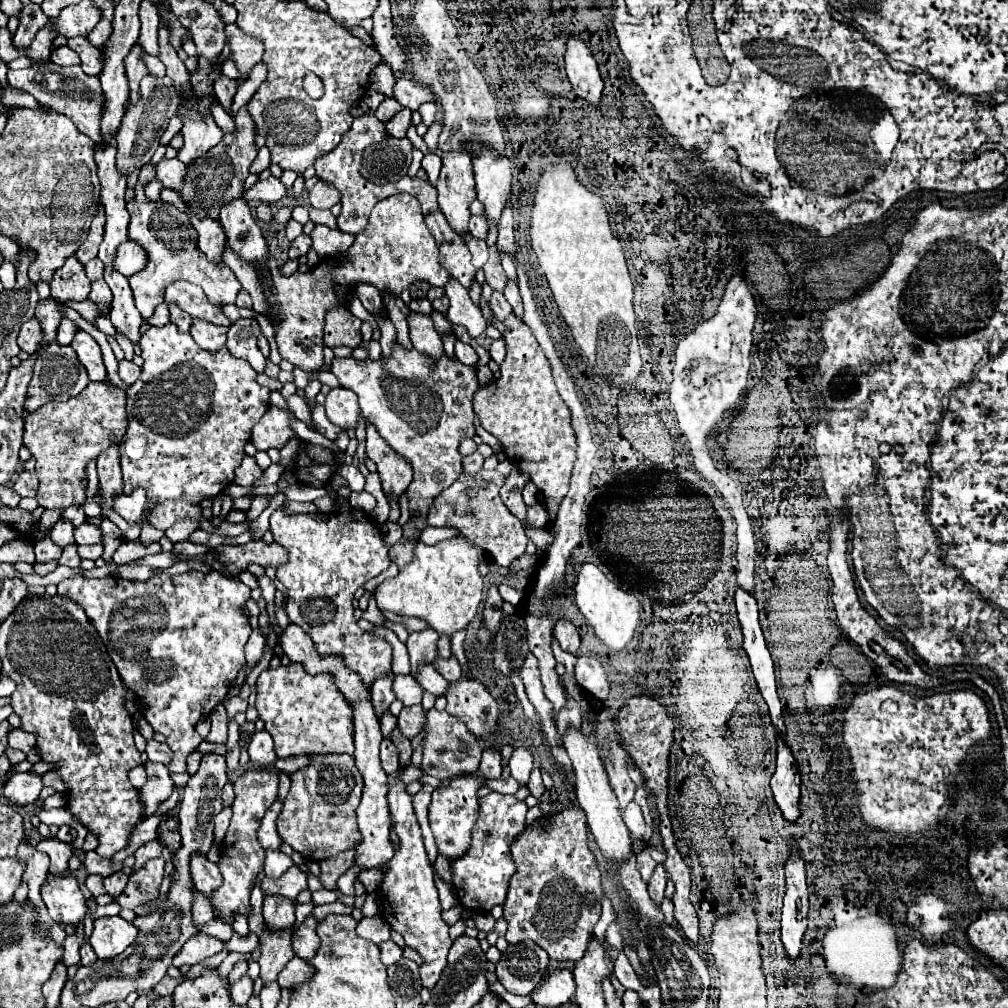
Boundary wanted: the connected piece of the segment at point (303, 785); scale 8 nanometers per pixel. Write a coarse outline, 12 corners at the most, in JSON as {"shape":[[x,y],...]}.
{"shape":[[351,755],[291,775],[281,839],[309,861],[349,851],[363,781]]}

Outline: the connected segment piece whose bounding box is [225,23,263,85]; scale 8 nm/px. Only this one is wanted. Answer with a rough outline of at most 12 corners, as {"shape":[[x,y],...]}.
{"shape":[[235,23],[225,27],[227,45],[245,83],[263,57],[263,43]]}

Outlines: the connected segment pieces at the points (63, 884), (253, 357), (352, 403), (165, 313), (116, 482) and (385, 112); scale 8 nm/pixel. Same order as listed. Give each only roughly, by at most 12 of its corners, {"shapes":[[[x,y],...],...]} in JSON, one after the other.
{"shapes":[[[49,875],[41,895],[55,923],[77,925],[87,905],[73,875]],[[237,319],[225,345],[263,373],[267,357],[257,347],[257,319]],[[331,389],[324,406],[329,421],[355,430],[357,395]],[[161,303],[147,321],[157,327],[169,323],[169,307]],[[117,447],[99,455],[97,499],[113,509],[123,493]],[[387,97],[375,111],[375,117],[385,123],[403,107],[397,99]]]}

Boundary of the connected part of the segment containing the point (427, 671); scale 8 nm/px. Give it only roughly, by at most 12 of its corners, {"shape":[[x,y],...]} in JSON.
{"shape":[[431,663],[419,665],[417,681],[435,697],[449,683]]}

